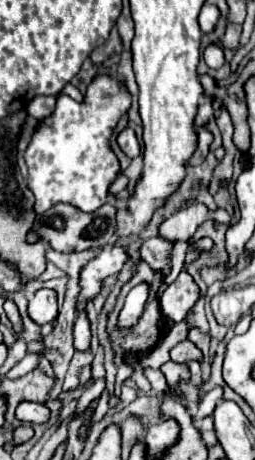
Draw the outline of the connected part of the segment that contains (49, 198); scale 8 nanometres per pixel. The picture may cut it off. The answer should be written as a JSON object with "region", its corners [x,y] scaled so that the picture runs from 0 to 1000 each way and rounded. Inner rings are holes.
{"region":[[[404,159],[373,163],[318,224],[271,207],[224,207],[216,241],[145,272],[90,337],[114,367],[106,407],[137,424],[137,463],[176,463],[224,441],[271,441],[333,463],[365,463],[420,441],[420,411],[467,376],[467,346],[427,302],[506,233],[514,207],[490,185],[459,167]]]}

